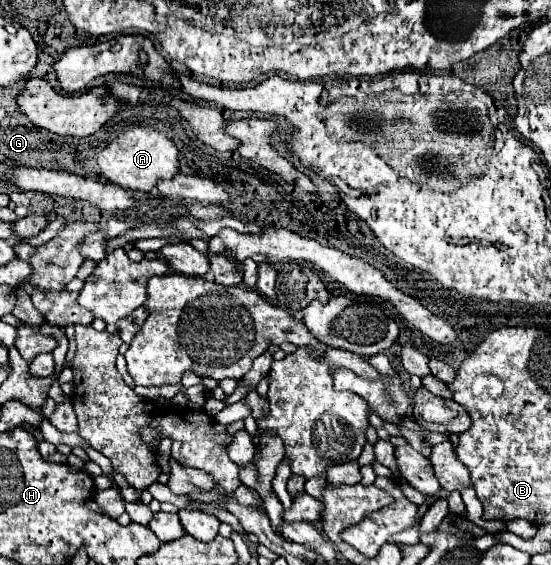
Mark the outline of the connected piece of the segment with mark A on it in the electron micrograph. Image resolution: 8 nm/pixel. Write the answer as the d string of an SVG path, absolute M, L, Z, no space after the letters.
M142 124L126 130L116 140L112 140L100 154L98 154L98 166L100 172L112 182L126 190L142 190L150 192L152 186L158 180L176 176L180 158L176 144L164 136L160 130L156 130L152 124Z

